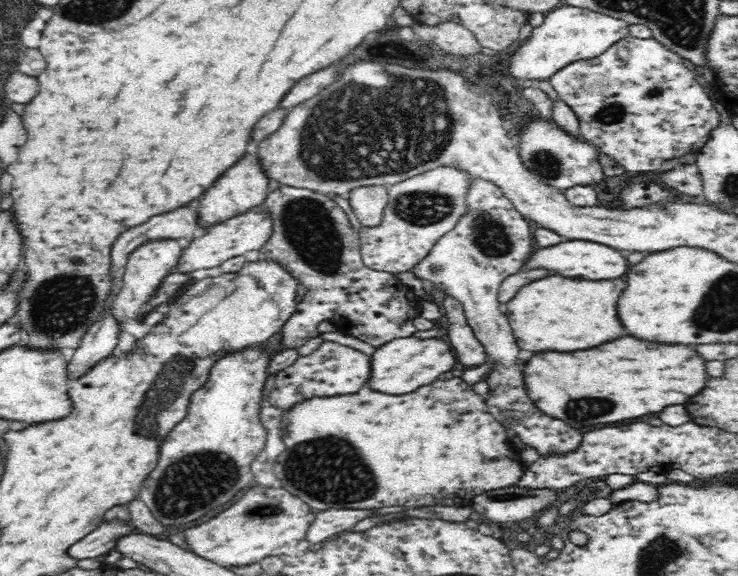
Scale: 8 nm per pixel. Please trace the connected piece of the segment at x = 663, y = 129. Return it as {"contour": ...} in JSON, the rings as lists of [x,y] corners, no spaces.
{"contour":[[[628,34],[609,46],[597,57],[572,62],[550,79],[566,105],[578,115],[580,136],[594,143],[600,152],[611,156],[630,172],[658,170],[664,160],[696,153],[706,144],[710,130],[720,120],[718,105],[697,82],[693,70],[686,66],[684,57],[666,48],[654,38],[634,38]]]}

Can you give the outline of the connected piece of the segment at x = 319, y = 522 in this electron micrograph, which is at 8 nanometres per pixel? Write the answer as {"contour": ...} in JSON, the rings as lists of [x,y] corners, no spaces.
{"contour":[[[328,509],[315,514],[314,520],[308,525],[305,539],[312,544],[330,540],[334,534],[352,528],[356,522],[371,514],[370,510]]]}

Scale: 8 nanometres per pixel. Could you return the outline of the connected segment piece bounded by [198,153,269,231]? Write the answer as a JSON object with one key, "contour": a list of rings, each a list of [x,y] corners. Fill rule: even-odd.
{"contour":[[[244,153],[244,156],[234,166],[230,166],[226,172],[223,172],[222,176],[217,178],[213,185],[202,194],[198,202],[198,211],[200,211],[198,226],[200,230],[206,230],[216,223],[254,210],[267,197],[269,193],[268,182],[269,178],[264,167],[262,167],[262,163],[260,163],[260,157]]]}

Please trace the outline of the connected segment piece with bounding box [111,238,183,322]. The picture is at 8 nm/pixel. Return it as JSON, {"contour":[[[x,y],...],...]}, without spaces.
{"contour":[[[161,238],[150,239],[146,243],[139,244],[130,253],[127,258],[120,292],[111,300],[112,313],[116,315],[118,322],[121,322],[124,316],[142,320],[145,316],[145,314],[142,314],[142,308],[146,308],[145,304],[156,290],[156,287],[170,273],[170,269],[178,264],[182,251],[182,246],[180,246],[176,238]]]}

